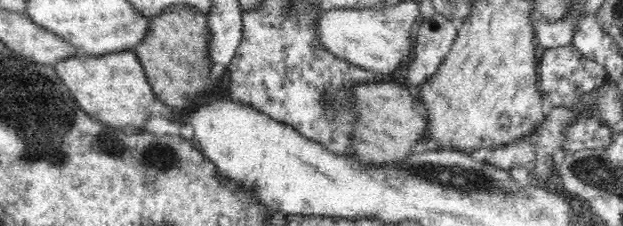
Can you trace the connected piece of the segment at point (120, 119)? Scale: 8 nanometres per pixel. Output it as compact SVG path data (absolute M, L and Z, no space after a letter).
M133 50L111 52L103 56L75 54L59 60L53 67L79 107L109 127L142 131L147 120L155 116L164 116L171 120L176 113L172 107L156 98L153 87L147 81L145 69Z

